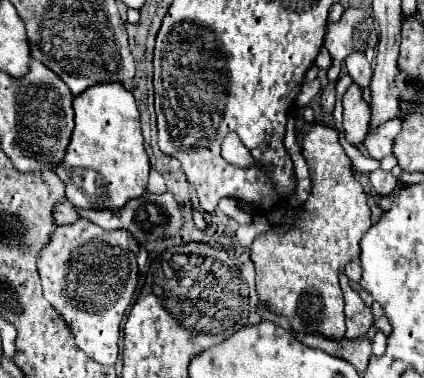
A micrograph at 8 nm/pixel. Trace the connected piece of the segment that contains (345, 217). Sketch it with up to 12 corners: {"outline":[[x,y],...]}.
{"outline":[[334,128],[302,140],[310,196],[250,246],[296,332],[344,336],[338,272],[372,212]]}

